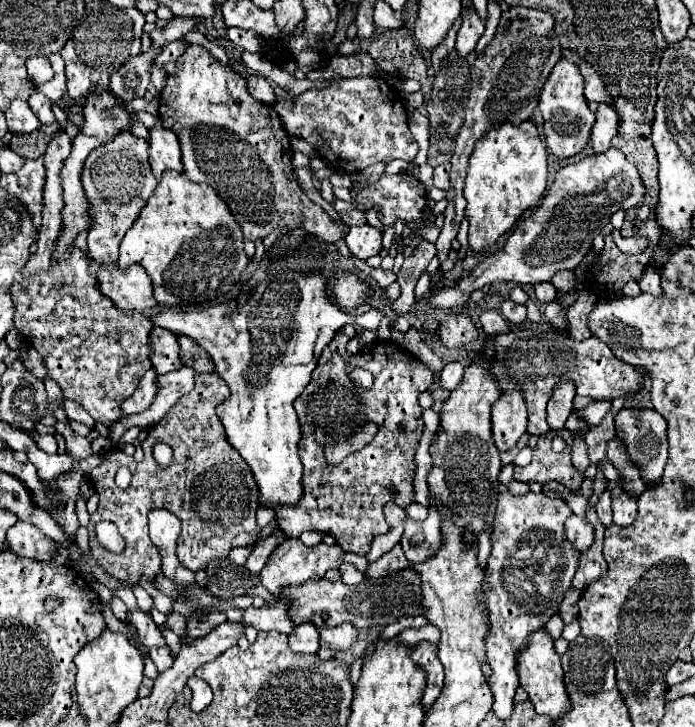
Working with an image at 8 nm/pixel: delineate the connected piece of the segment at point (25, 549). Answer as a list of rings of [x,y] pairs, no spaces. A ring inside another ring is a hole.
[[[15,522],[15,526],[7,530],[7,546],[17,556],[33,558],[37,562],[53,562],[57,554],[57,544],[27,522]]]

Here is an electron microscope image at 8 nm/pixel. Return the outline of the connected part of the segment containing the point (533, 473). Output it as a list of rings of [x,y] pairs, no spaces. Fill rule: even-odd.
[[[561,430],[561,432],[547,432],[539,436],[533,460],[527,466],[515,466],[515,480],[519,482],[559,482],[569,490],[577,490],[583,482],[583,474],[573,466],[571,462],[571,442],[573,442],[573,432],[571,430]],[[559,436],[567,442],[567,448],[561,454],[555,454],[551,450],[551,438]]]

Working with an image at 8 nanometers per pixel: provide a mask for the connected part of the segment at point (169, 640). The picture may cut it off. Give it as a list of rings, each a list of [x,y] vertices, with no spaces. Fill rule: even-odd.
[[[159,626],[159,628],[161,628],[161,634],[165,638],[167,646],[171,648],[171,655],[174,658],[174,656],[180,650],[181,640],[174,632],[169,630],[169,628],[163,628],[163,626]]]

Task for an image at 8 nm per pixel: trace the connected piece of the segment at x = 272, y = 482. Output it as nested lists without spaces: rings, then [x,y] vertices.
[[[303,228],[291,230],[283,234],[273,248],[265,254],[259,268],[253,272],[251,280],[241,286],[243,294],[249,294],[247,302],[237,304],[237,300],[229,300],[225,304],[213,306],[209,310],[193,310],[193,312],[177,312],[177,310],[161,310],[153,316],[153,324],[167,328],[175,334],[191,336],[201,348],[205,348],[215,364],[215,370],[227,380],[231,388],[231,396],[217,406],[217,416],[221,418],[227,434],[227,442],[241,454],[241,458],[249,464],[255,484],[259,488],[259,504],[271,508],[277,514],[279,506],[295,506],[303,496],[303,464],[297,454],[297,444],[301,440],[301,428],[297,422],[297,414],[293,410],[295,398],[305,390],[311,380],[311,372],[317,366],[321,350],[331,342],[335,332],[351,322],[351,316],[335,306],[335,302],[327,294],[327,276],[317,272],[299,272],[293,268],[277,268],[277,264],[289,260],[297,250],[301,250],[307,242],[321,244],[319,238],[309,236]]]

